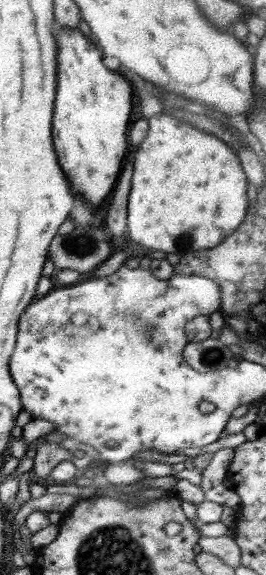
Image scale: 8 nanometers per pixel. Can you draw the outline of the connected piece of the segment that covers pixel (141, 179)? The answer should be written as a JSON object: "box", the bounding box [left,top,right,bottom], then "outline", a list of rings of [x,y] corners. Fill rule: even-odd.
{"box":[127,114,248,257],"outline":[[[168,114],[150,116],[148,124],[148,136],[138,146],[134,158],[134,176],[128,200],[127,233],[134,242],[150,250],[162,250],[181,257],[200,248],[210,249],[218,246],[228,234],[232,234],[242,224],[242,220],[248,214],[248,180],[245,172],[242,172],[238,156],[216,136],[206,134],[188,125],[188,122],[172,118]]]}

